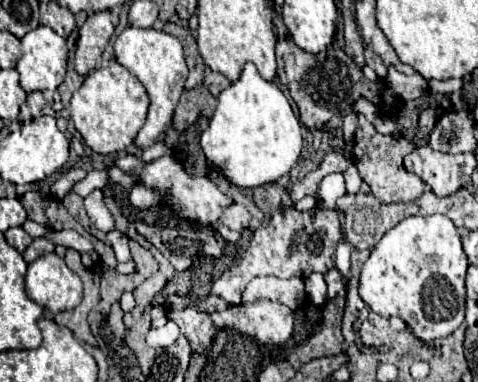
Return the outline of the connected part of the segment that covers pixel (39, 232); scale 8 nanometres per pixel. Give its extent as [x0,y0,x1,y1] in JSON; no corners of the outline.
[22,220,50,238]

